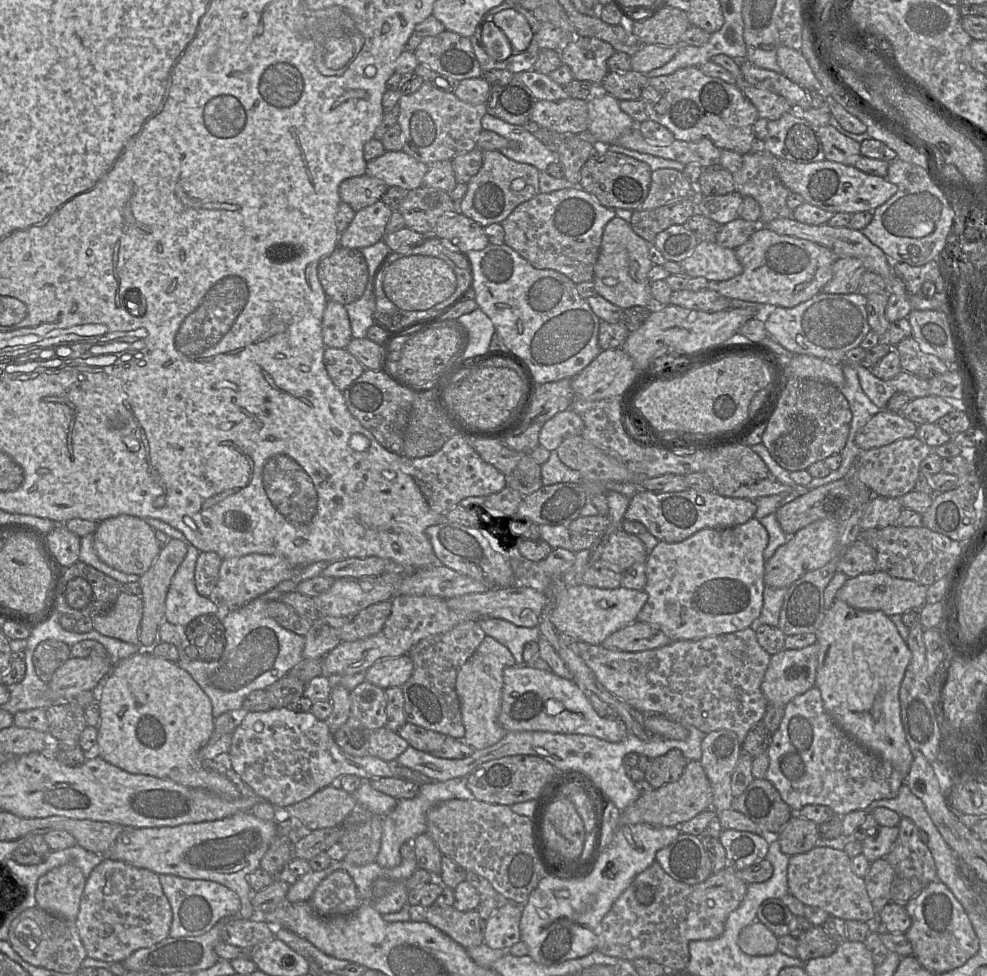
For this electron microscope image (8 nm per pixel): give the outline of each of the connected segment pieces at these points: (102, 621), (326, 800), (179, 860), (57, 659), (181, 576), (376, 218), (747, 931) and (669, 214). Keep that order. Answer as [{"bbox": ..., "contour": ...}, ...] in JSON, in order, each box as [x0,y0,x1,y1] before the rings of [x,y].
[{"bbox":[92,592,142,645],"contour":[[[122,592],[108,611],[92,619],[93,627],[102,635],[138,645],[142,615],[141,596]]]},{"bbox":[277,784,358,830],"contour":[[[338,784],[329,785],[304,799],[287,807],[277,808],[280,817],[299,821],[309,830],[342,825],[344,820],[358,807],[353,795]]]},{"bbox":[102,812,277,921],"contour":[[[252,812],[175,827],[125,827],[114,846],[102,856],[148,869],[157,875],[169,874],[220,883],[238,895],[241,901],[239,917],[254,921],[256,911],[253,912],[251,903],[254,890],[248,882],[248,875],[260,867],[261,859],[276,835],[277,827],[276,820],[262,820]]]},{"bbox":[33,640,71,682],"contour":[[[44,640],[33,654],[33,664],[37,676],[50,682],[55,671],[71,658],[71,647],[57,640]]]},{"bbox":[166,545,218,651],"contour":[[[187,545],[186,557],[174,574],[166,596],[166,620],[177,627],[177,633],[184,643],[184,651],[189,646],[185,627],[194,618],[203,614],[218,616],[218,606],[208,597],[201,596],[195,586],[195,566],[201,553],[193,545]]]},{"bbox":[339,200,392,249],"contour":[[[381,200],[356,211],[350,225],[339,235],[339,247],[363,249],[383,240],[392,212]]]},{"bbox":[738,920,778,956],"contour":[[[756,920],[741,930],[738,945],[748,955],[768,956],[778,951],[778,937]]]},{"bbox":[629,199,696,244],"contour":[[[678,199],[655,209],[633,211],[629,224],[637,235],[653,244],[657,234],[672,225],[684,225],[696,212],[695,199]]]}]

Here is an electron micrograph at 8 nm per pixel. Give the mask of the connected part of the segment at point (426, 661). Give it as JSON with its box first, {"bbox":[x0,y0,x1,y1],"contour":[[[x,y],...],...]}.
{"bbox":[401,620,486,740],"contour":[[[467,620],[445,633],[426,637],[410,649],[408,654],[413,660],[414,671],[410,679],[401,686],[407,722],[463,740],[465,727],[456,692],[457,673],[474,654],[485,636],[486,633],[478,621]]]}

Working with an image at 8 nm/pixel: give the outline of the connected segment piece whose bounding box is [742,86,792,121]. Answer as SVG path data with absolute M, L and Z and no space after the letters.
M746 86L742 89L746 98L756 107L760 118L777 120L791 110L791 103L784 97L765 89Z

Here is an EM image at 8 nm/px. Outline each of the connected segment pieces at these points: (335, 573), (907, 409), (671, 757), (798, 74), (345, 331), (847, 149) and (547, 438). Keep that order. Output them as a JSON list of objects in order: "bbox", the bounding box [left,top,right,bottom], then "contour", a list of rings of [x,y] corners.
[{"bbox":[319,556,394,579],"contour":[[[377,556],[347,558],[329,563],[319,576],[327,576],[334,579],[344,577],[378,576],[393,568],[394,566],[390,561]]]},{"bbox":[898,395,954,425],"contour":[[[928,395],[913,398],[898,413],[916,425],[921,425],[937,423],[941,417],[954,409],[946,398]]]},{"bbox":[644,749,688,789],"contour":[[[671,749],[652,760],[651,766],[644,772],[644,779],[654,789],[676,782],[682,776],[688,762],[679,749]]]},{"bbox":[777,46,822,90],"contour":[[[780,46],[777,50],[777,63],[780,73],[803,89],[822,90],[820,81],[800,51]]]},{"bbox":[322,300,353,348],"contour":[[[328,300],[322,318],[322,337],[326,347],[346,348],[353,339],[346,307]]]},{"bbox":[818,124,861,164],"contour":[[[830,124],[819,127],[818,132],[824,149],[825,159],[847,164],[849,157],[861,155],[860,143],[841,134]]]},{"bbox":[539,409,584,451],"contour":[[[572,409],[558,412],[545,422],[539,434],[539,444],[549,451],[556,450],[567,437],[581,436],[584,431],[582,418]]]}]

